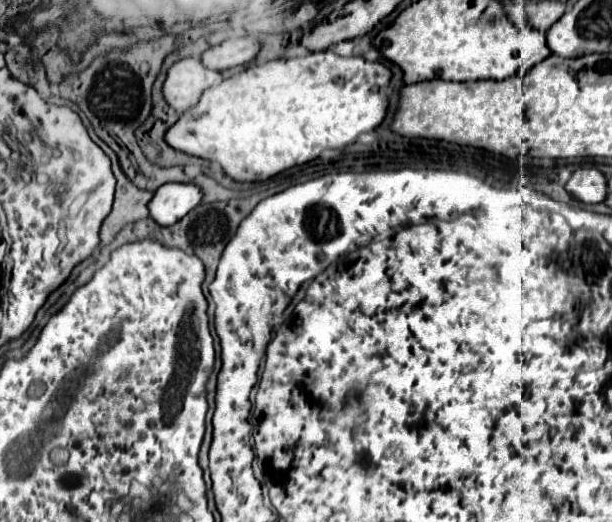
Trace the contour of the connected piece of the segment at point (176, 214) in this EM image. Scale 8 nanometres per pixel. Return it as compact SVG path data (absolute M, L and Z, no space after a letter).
M163 184L149 202L149 212L161 226L171 226L197 208L201 200L203 190L197 184Z

